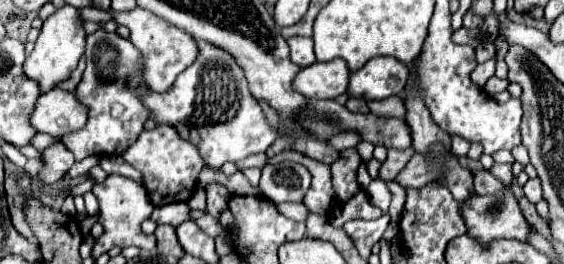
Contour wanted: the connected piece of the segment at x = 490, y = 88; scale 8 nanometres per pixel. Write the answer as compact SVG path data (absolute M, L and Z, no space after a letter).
M492 76L492 78L486 82L484 90L486 90L490 96L494 96L494 94L498 94L502 92L502 90L506 90L506 86L508 86L508 80L500 80L500 78Z

